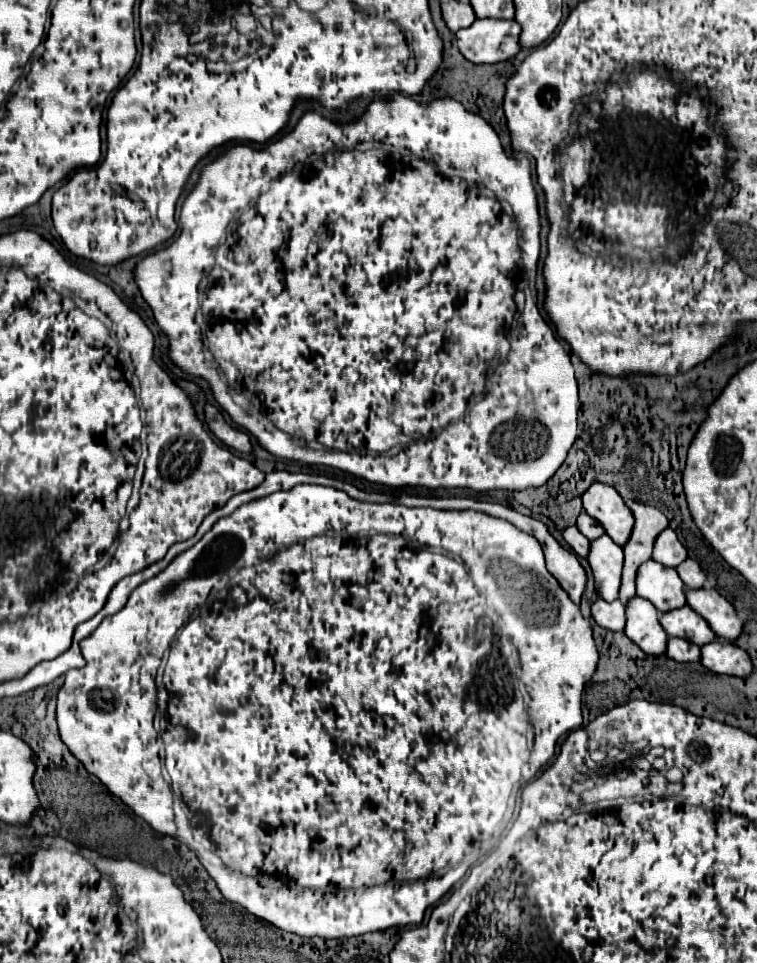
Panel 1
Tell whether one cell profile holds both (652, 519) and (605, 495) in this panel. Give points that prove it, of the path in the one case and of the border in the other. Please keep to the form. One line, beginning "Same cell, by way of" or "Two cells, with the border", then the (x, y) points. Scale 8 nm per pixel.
Two cells, with the border (623, 547), (628, 542), (634, 527), (634, 515), (626, 506), (625, 498)

